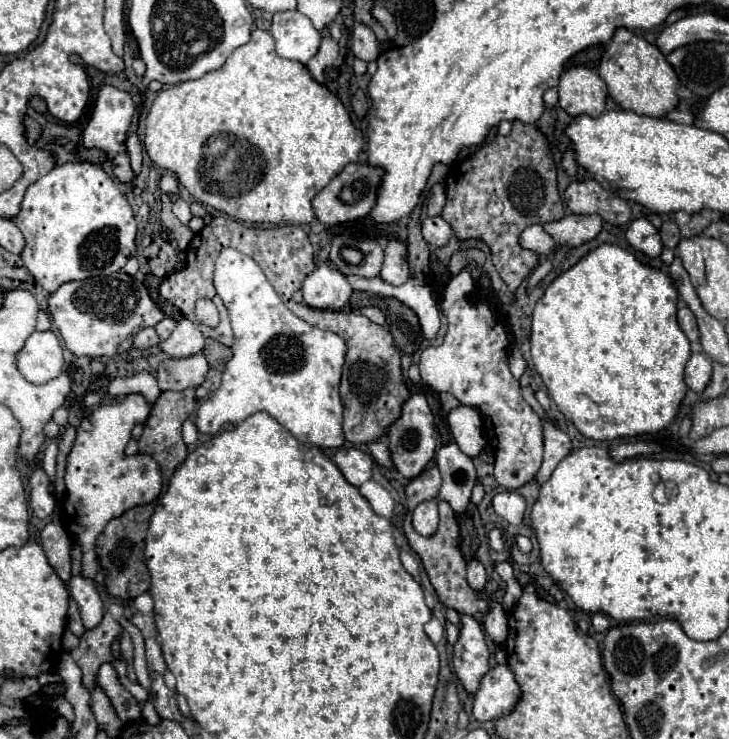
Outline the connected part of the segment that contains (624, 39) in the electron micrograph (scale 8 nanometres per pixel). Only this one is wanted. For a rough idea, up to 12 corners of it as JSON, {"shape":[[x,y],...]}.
{"shape":[[615,31],[599,75],[625,111],[665,117],[679,79],[657,45]]}

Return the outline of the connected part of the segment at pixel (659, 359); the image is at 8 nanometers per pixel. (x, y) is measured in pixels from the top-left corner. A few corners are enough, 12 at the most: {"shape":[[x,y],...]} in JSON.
{"shape":[[601,245],[531,355],[593,441],[667,429],[689,339],[669,275]]}

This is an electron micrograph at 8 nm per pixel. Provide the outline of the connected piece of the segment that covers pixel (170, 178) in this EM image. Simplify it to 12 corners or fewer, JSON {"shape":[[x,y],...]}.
{"shape":[[165,173],[159,179],[161,191],[175,193],[179,191],[179,183],[173,173]]}

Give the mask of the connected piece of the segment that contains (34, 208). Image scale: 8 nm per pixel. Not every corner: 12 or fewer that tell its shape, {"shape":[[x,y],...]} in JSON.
{"shape":[[89,161],[35,181],[13,221],[53,293],[119,271],[137,223]]}

